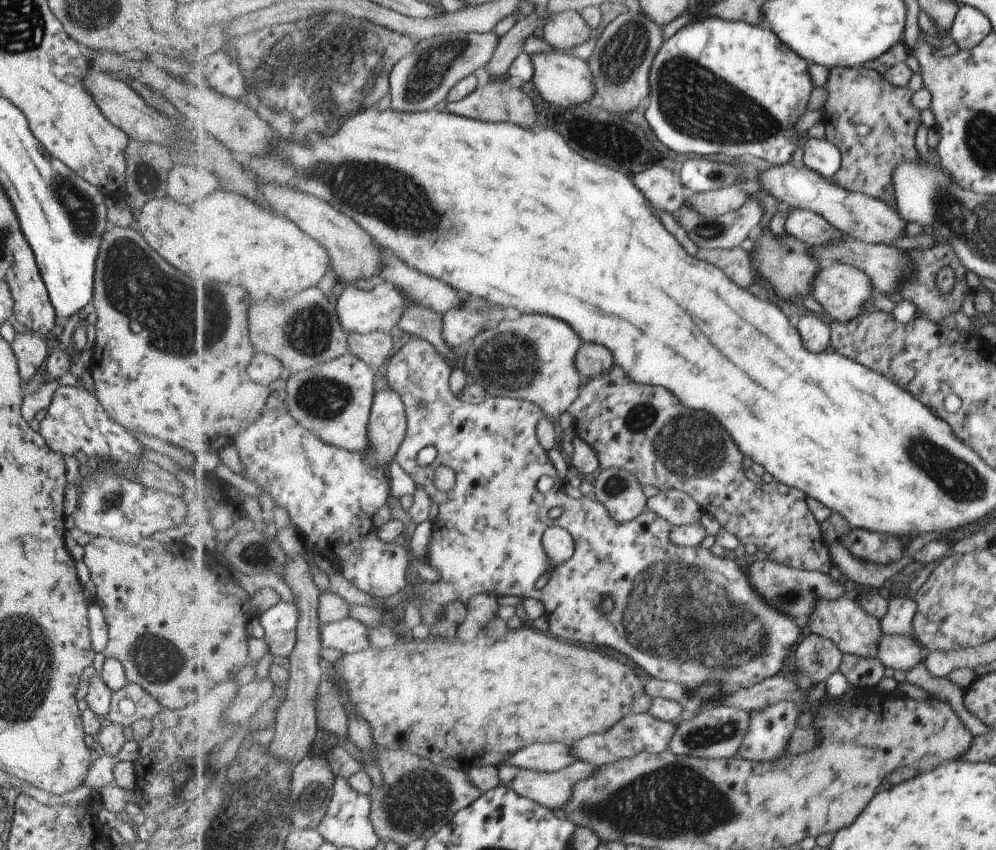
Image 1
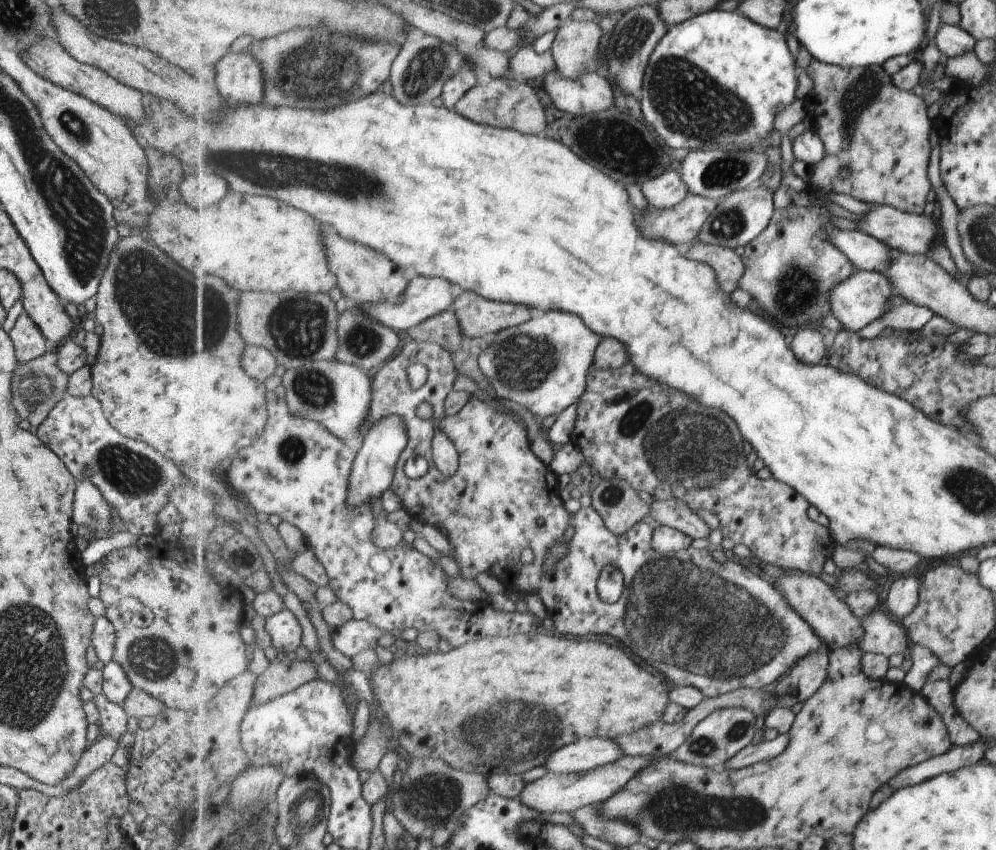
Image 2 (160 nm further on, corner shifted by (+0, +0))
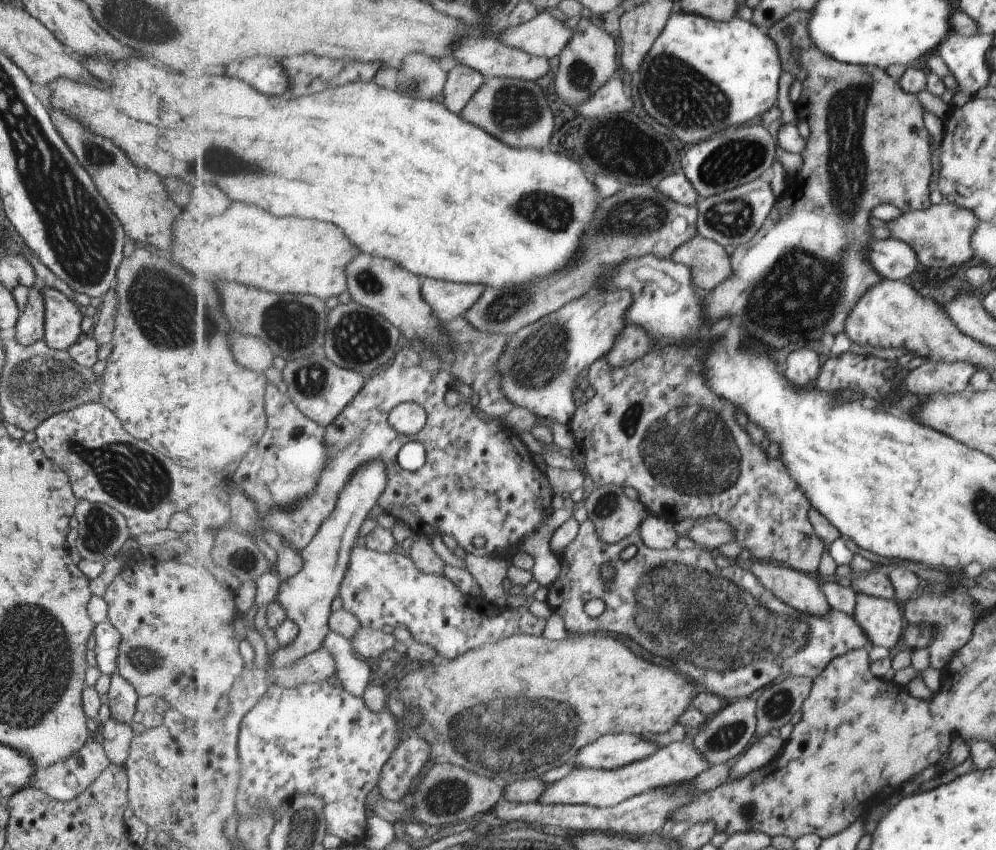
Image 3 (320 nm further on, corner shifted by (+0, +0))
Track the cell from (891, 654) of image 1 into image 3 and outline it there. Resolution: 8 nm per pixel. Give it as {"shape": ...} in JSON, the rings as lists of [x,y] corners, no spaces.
{"shape":[[[856,592],[854,617],[865,630],[870,646],[890,649],[901,636],[901,611],[897,601]]]}

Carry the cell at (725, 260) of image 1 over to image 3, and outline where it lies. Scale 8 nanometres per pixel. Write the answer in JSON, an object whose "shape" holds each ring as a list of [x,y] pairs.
{"shape":[[[699,234],[679,246],[671,260],[691,269],[692,282],[699,290],[703,288],[702,292],[715,290],[730,278],[734,269],[724,246]]]}

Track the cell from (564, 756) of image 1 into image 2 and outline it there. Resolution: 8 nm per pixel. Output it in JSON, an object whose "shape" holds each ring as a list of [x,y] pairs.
{"shape":[[[583,738],[560,748],[545,768],[551,773],[584,773],[617,762],[625,755],[616,739]]]}

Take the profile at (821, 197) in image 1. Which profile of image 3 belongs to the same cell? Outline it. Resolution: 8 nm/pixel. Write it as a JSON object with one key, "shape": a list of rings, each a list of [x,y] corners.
{"shape":[[[942,201],[920,211],[904,211],[901,216],[886,224],[891,230],[889,237],[898,238],[911,247],[918,258],[917,262],[925,268],[949,268],[957,264],[962,266],[975,255],[971,238],[979,226],[979,218],[972,210],[955,203]]]}

